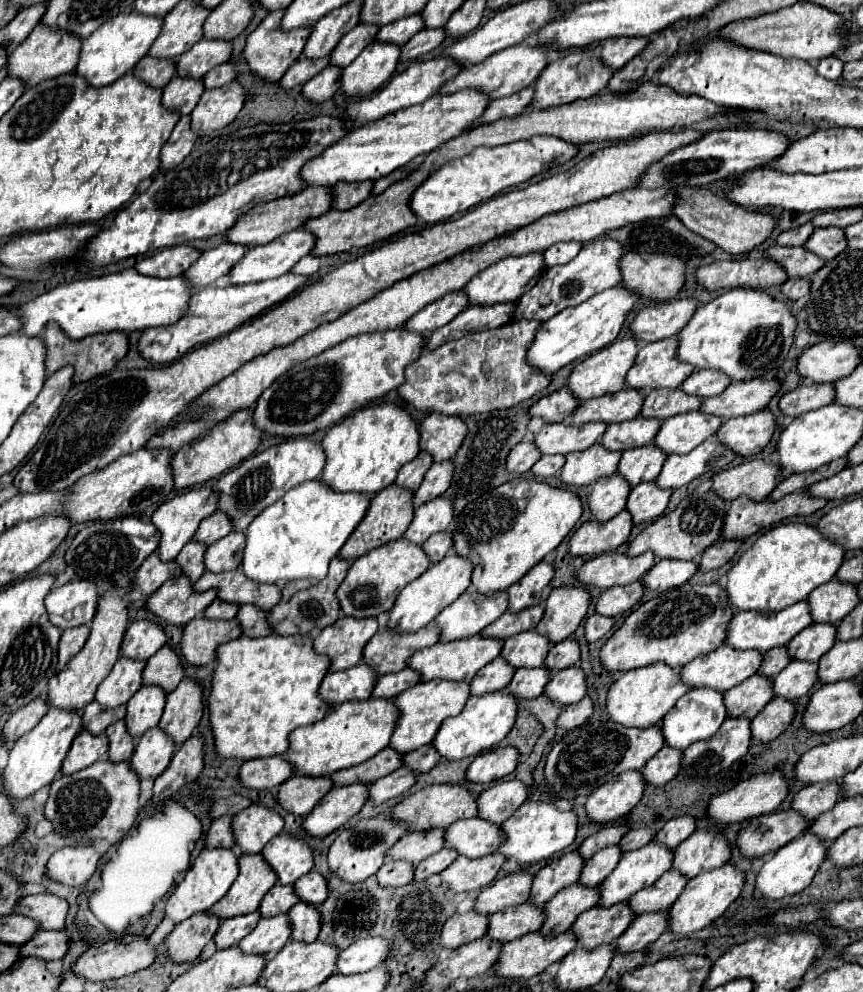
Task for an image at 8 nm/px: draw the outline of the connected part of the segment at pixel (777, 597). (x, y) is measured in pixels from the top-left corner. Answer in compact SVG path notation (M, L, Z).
M782 523L756 539L726 573L726 593L732 609L776 613L798 601L804 601L812 589L832 581L840 567L844 549L816 531L814 525Z

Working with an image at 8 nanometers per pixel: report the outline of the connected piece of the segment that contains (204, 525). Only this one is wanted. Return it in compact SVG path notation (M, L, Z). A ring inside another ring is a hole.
M212 513L212 515L208 515L208 517L200 523L200 527L196 529L192 541L210 545L210 543L222 539L224 535L228 535L230 531L232 531L232 527L230 527L228 517L222 515L222 513Z

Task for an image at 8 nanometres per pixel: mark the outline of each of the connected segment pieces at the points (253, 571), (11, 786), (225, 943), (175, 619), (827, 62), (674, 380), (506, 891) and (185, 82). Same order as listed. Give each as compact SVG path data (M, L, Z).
M318 479L300 483L250 523L240 569L256 583L324 579L330 559L362 521L368 503L370 495L340 495L328 491Z
M50 709L40 719L40 723L26 735L22 735L10 749L8 765L2 771L4 793L10 799L22 801L22 799L34 795L44 785L50 785L52 779L56 777L56 773L60 771L60 765L62 765L62 761L70 749L70 743L78 731L80 731L80 715L76 711Z
M258 911L240 915L240 917L232 917L232 919L224 919L214 935L216 949L226 949L226 947L236 945L242 937L246 937L256 927L258 919L260 919Z
M180 575L176 579L170 579L160 587L160 591L152 593L146 599L146 611L160 617L162 621L170 625L186 625L194 617L202 615L202 611L216 599L216 591L204 591L194 593L192 583L188 577Z
M822 59L818 63L818 75L826 77L826 79L838 79L842 75L842 61L840 59Z
M676 337L646 343L626 375L626 387L642 393L652 389L678 389L694 369L676 359L676 347Z
M524 871L506 875L482 889L474 903L474 911L482 915L492 915L494 911L502 911L504 907L516 907L528 899L530 887L532 875Z
M174 77L162 89L162 103L168 111L176 111L180 117L184 117L192 113L202 93L204 93L202 81L188 77Z

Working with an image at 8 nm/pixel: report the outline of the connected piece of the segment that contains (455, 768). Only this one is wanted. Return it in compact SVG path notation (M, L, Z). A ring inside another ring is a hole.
M460 759L460 761L452 761L452 763L444 763L440 761L436 767L432 767L432 771L424 773L418 777L416 787L426 787L432 783L454 783L454 781L464 781L464 771L466 767L472 763L472 759Z

